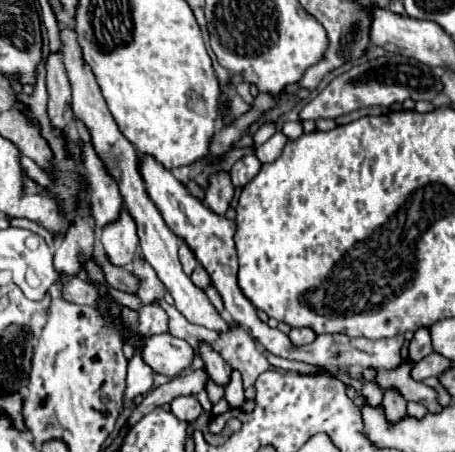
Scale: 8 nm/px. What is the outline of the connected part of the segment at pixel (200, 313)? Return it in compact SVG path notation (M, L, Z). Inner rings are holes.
M63 28L59 30L59 36L61 36L61 52L63 52L63 64L65 64L65 70L67 70L67 78L71 82L71 92L73 92L73 112L75 112L75 118L85 122L85 126L89 128L91 132L91 138L93 138L93 146L95 146L95 152L101 156L101 160L105 162L107 170L111 172L111 176L117 180L119 184L119 192L123 196L123 202L125 202L125 208L129 210L129 214L135 218L137 222L137 234L139 234L139 240L141 240L141 252L145 256L145 260L153 266L153 270L157 272L159 280L165 284L167 292L173 296L175 300L175 308L193 324L199 324L199 326L205 326L205 328L211 328L211 330L217 330L217 332L225 332L231 328L231 324L227 320L221 318L221 314L215 310L215 306L209 302L207 294L197 288L191 278L183 272L181 268L181 262L177 258L177 248L179 248L179 238L169 230L169 226L165 224L161 212L157 210L157 206L149 200L149 196L145 196L145 184L141 184L141 174L137 172L137 152L133 148L133 144L121 134L121 130L117 128L107 104L105 104L105 98L101 96L101 90L95 82L95 76L93 76L93 70L89 68L89 64L85 64L83 56L81 56L81 46L77 42L77 34L73 28Z

